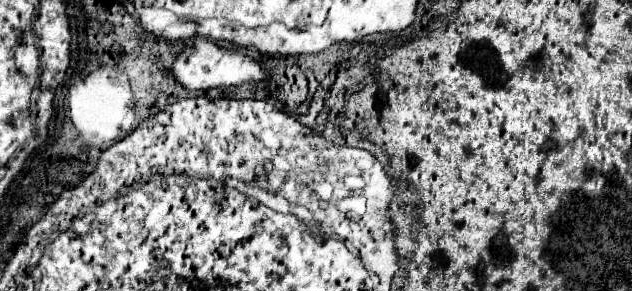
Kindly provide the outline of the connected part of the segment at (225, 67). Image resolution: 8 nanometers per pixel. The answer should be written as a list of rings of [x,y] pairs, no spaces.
[[[193,38],[193,42],[169,66],[169,72],[187,90],[209,90],[209,88],[219,88],[219,86],[229,88],[229,86],[241,86],[245,82],[261,82],[261,80],[271,78],[259,60],[243,52],[221,48],[203,38]]]

